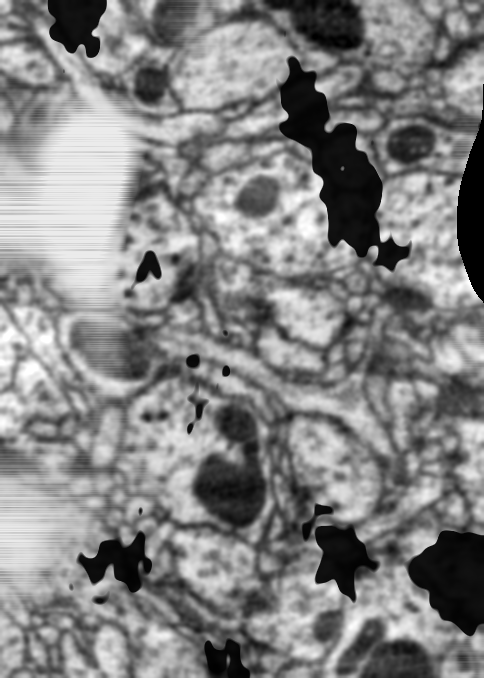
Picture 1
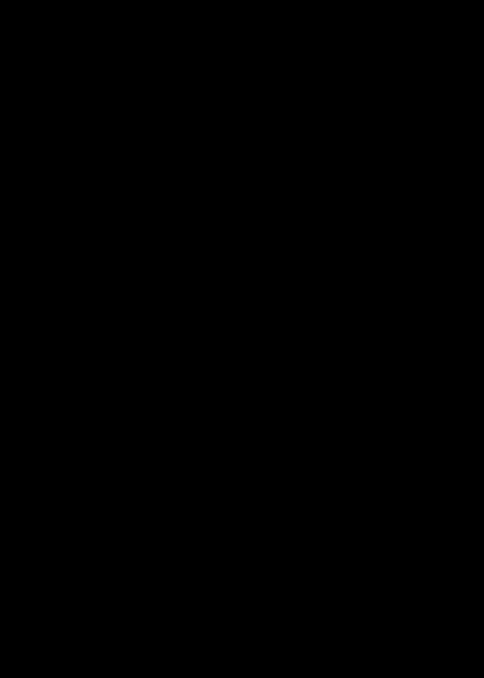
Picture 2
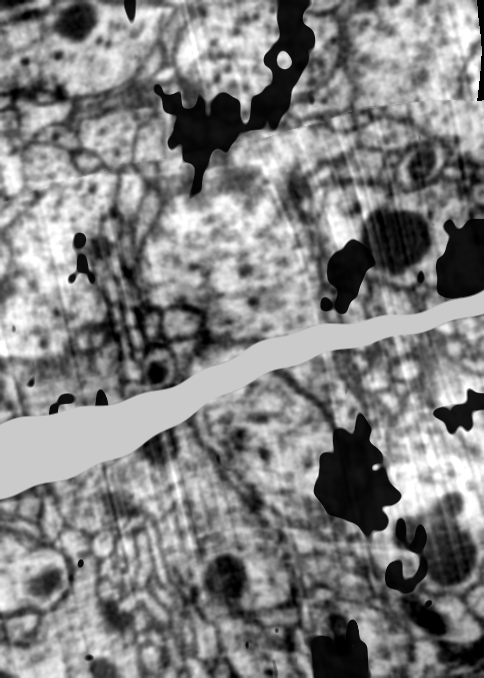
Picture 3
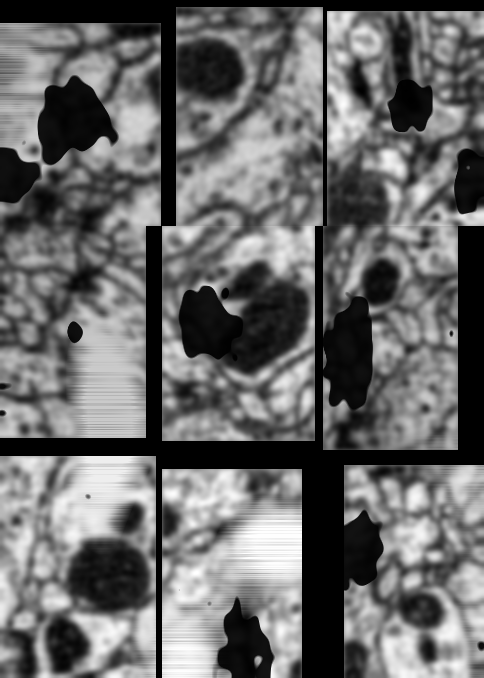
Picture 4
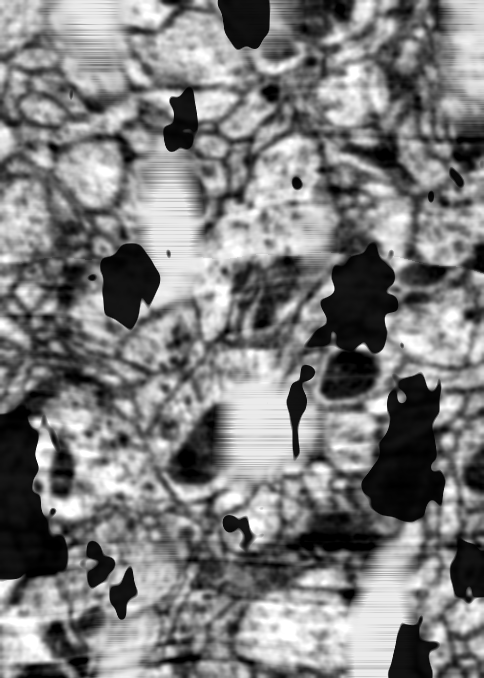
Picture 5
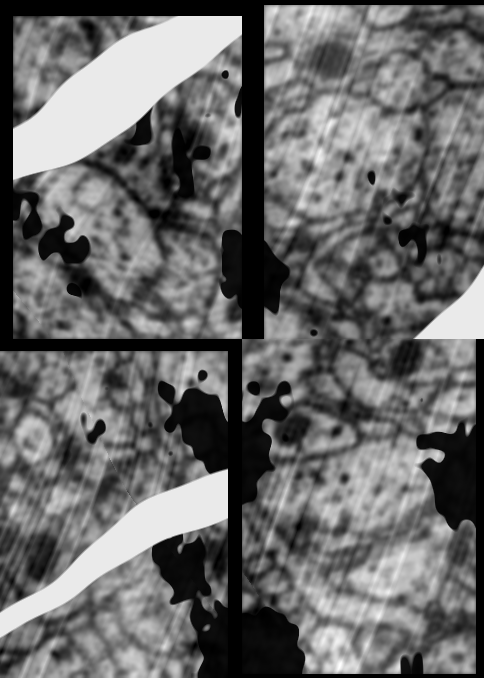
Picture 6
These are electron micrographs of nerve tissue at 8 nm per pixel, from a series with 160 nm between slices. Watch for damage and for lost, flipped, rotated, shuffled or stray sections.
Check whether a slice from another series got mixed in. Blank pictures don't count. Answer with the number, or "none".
none

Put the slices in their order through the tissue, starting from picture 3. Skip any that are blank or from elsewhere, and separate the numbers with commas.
3, 6, 1, 4, 5

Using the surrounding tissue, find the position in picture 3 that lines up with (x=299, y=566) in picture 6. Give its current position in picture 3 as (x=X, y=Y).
(x=21, y=108)

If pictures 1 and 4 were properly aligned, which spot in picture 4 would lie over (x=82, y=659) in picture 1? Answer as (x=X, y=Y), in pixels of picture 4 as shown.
(x=423, y=548)

